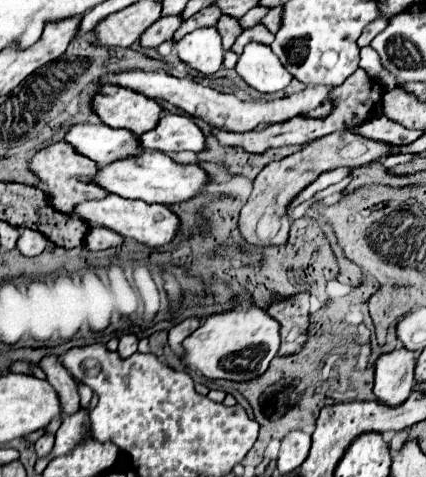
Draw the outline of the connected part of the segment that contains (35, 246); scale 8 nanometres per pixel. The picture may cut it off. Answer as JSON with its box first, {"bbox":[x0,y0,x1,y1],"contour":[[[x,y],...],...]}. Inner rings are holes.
{"bbox":[16,229,48,257],"contour":[[[22,229],[22,235],[20,235],[16,247],[20,249],[22,255],[34,257],[44,251],[46,243],[48,243],[48,237],[44,233],[38,233],[36,229]]]}

